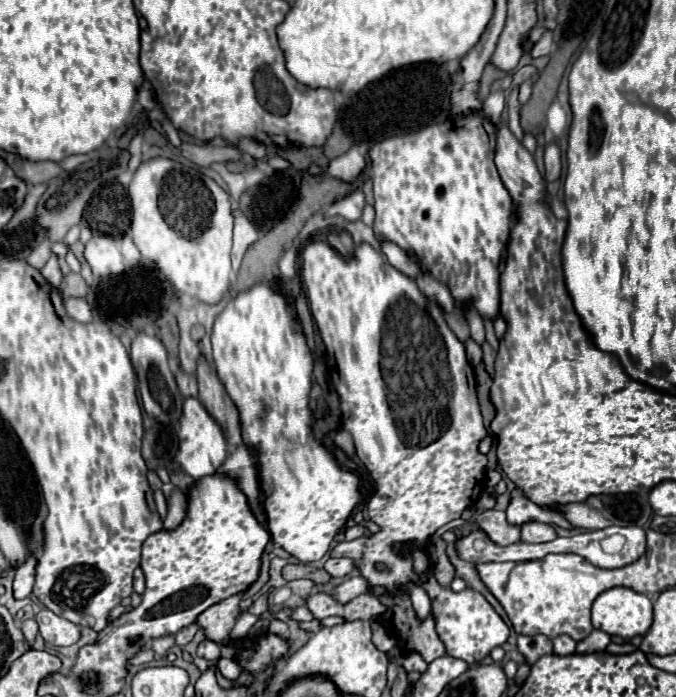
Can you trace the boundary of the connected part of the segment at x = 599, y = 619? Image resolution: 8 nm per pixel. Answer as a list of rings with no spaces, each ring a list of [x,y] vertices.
[[[610,588],[594,600],[592,626],[610,636],[644,636],[652,626],[652,602],[632,588]]]

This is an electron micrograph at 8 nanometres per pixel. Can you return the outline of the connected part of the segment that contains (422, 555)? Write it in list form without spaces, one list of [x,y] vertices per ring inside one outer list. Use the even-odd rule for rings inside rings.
[[[414,550],[412,560],[416,566],[416,572],[422,574],[420,586],[424,586],[432,598],[432,612],[436,614],[436,632],[438,632],[438,638],[444,642],[448,656],[460,658],[472,666],[472,664],[478,664],[482,658],[486,658],[494,646],[502,646],[508,640],[510,628],[480,592],[472,588],[464,588],[462,592],[442,588],[431,571],[432,562],[424,550]]]

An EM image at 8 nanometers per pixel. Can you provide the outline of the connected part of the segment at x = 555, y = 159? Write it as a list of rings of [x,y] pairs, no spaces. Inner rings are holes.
[[[552,142],[544,148],[544,166],[546,166],[546,180],[552,182],[552,180],[560,178],[562,162],[560,162],[560,148],[556,142]]]

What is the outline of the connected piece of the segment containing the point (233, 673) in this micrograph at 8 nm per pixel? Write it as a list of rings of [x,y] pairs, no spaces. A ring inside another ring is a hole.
[[[220,658],[218,668],[220,668],[220,672],[222,672],[226,678],[230,678],[230,680],[236,680],[236,678],[238,678],[238,674],[240,674],[240,666],[238,666],[238,662],[236,662],[236,660]]]

